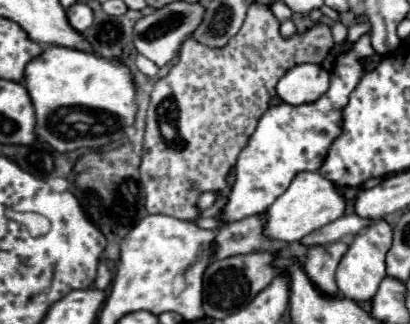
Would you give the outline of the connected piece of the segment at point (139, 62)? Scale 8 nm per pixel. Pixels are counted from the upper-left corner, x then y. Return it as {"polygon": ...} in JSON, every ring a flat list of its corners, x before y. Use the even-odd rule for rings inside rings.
{"polygon":[[138,55,138,57,136,57,136,67,138,67,144,75,148,75,148,77,154,77,154,75,158,73,158,67,156,67,152,61,148,61,144,55]]}

